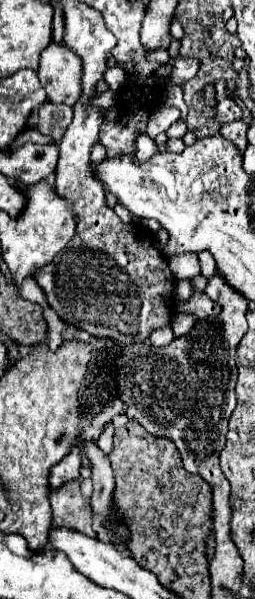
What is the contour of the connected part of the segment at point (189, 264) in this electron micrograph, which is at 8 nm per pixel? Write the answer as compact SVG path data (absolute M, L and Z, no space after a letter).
M195 253L175 254L169 256L167 262L176 280L191 280L200 275L201 264L199 264L198 255Z

